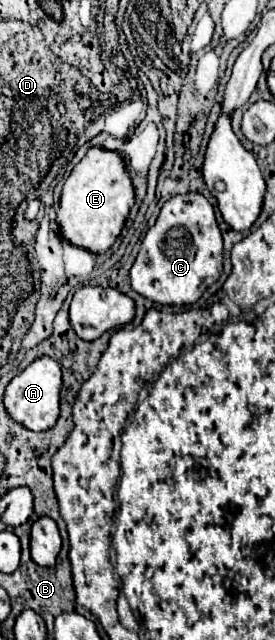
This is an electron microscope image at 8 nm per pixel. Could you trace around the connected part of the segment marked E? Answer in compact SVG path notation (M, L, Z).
M90 148L86 156L74 166L68 180L62 186L62 200L56 210L58 232L70 244L104 254L120 236L126 216L134 204L134 186L124 170L124 162L118 152L104 148Z

